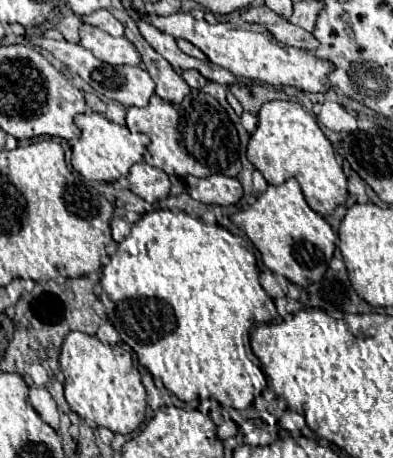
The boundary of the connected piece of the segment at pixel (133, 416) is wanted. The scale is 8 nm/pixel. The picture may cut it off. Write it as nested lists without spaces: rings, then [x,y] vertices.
[[[69,332],[61,346],[59,366],[65,374],[65,398],[91,426],[105,426],[117,434],[131,434],[145,420],[147,392],[139,372],[133,366],[131,354],[123,346],[105,346],[97,336]]]

